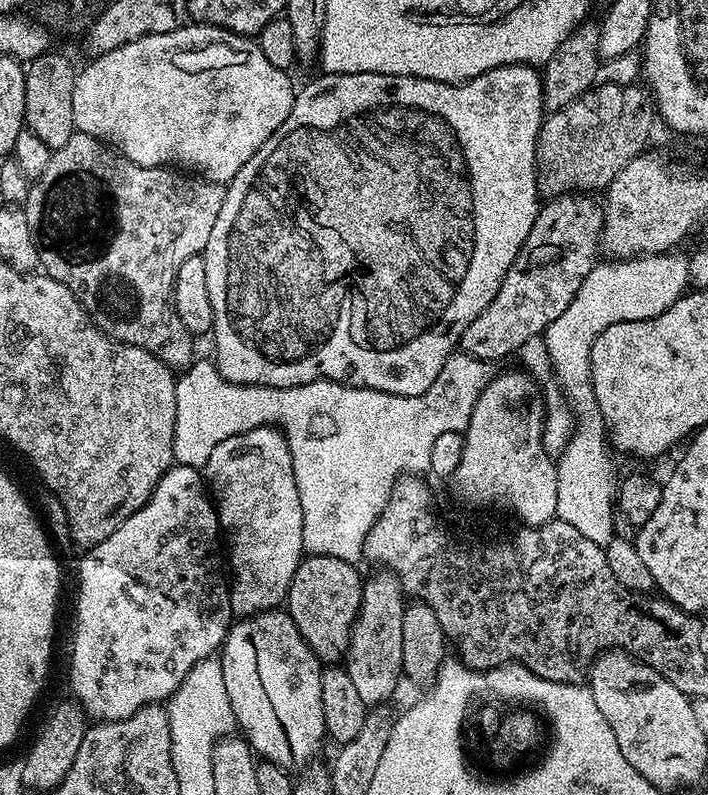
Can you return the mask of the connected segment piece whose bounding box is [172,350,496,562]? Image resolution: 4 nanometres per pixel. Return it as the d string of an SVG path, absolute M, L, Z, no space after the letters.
M458 350L449 353L438 378L431 384L430 389L424 391L422 395L406 396L379 392L369 388L355 388L349 384L339 384L333 380L319 380L318 382L310 382L302 386L290 386L289 388L246 386L245 384L226 382L226 378L222 378L222 374L216 369L216 365L211 359L197 359L189 368L183 369L182 375L176 381L176 413L174 414L172 459L175 463L203 470L210 458L210 453L214 451L214 446L218 446L218 442L226 442L226 438L246 434L255 428L267 428L269 426L279 428L284 433L286 442L290 446L290 458L294 466L294 482L298 482L298 494L302 498L302 538L304 539L305 553L309 556L333 556L334 558L356 562L363 557L366 534L370 534L374 522L380 519L381 514L384 513L384 508L388 505L388 499L392 497L392 489L396 487L401 477L405 474L427 473L430 466L430 446L434 446L435 439L441 434L464 432L466 430L480 394L483 393L484 388L496 375L495 369L492 370L492 368L493 365L489 361L476 359L472 355L466 355Z

